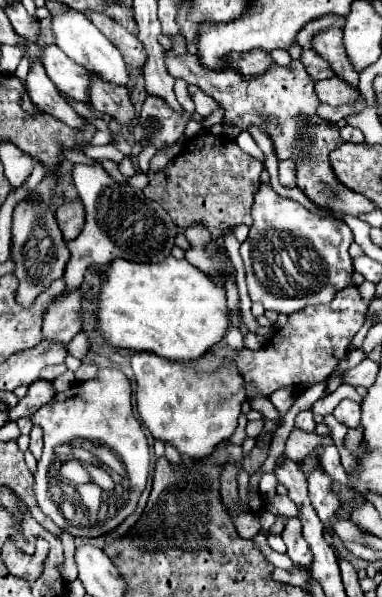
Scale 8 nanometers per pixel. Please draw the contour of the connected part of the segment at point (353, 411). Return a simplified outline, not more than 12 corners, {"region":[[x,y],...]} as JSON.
{"region":[[343,399],[335,411],[335,419],[347,427],[361,421],[361,405]]}

